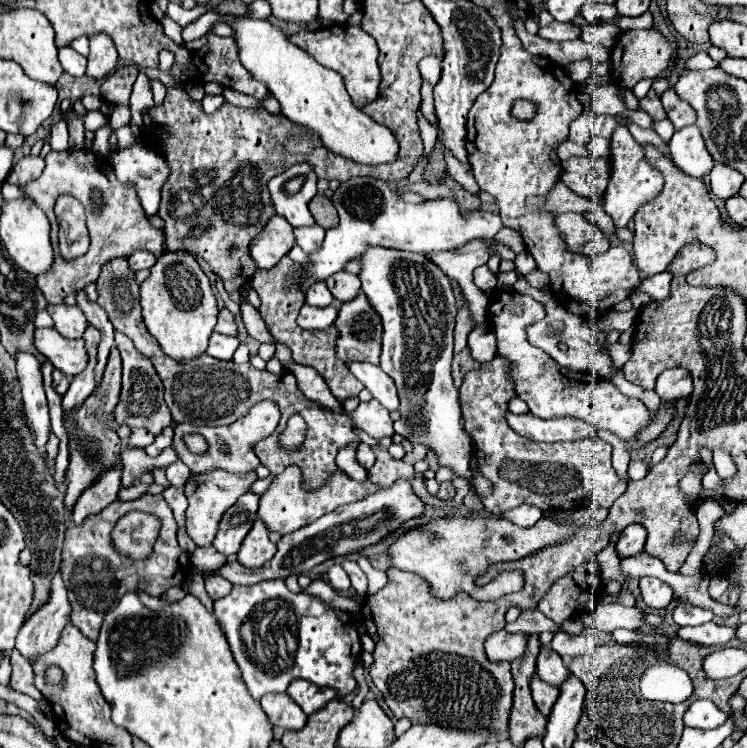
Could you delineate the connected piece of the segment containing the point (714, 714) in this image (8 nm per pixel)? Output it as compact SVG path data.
M697 700L685 712L683 722L685 722L685 726L709 730L709 728L721 726L727 718L729 718L729 714L725 714L723 710L719 710L711 700Z

